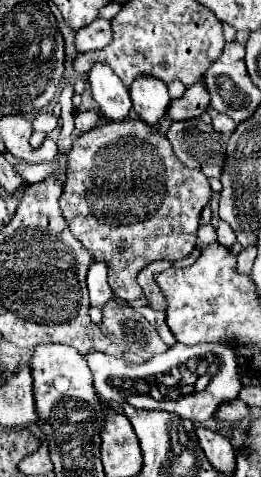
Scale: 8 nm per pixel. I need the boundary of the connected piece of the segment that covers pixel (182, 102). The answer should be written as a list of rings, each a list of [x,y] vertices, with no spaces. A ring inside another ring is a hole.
[[[198,82],[196,86],[190,86],[182,98],[172,100],[172,106],[168,106],[168,120],[190,120],[190,118],[198,118],[206,106],[210,104],[208,92],[204,88],[202,82]]]

